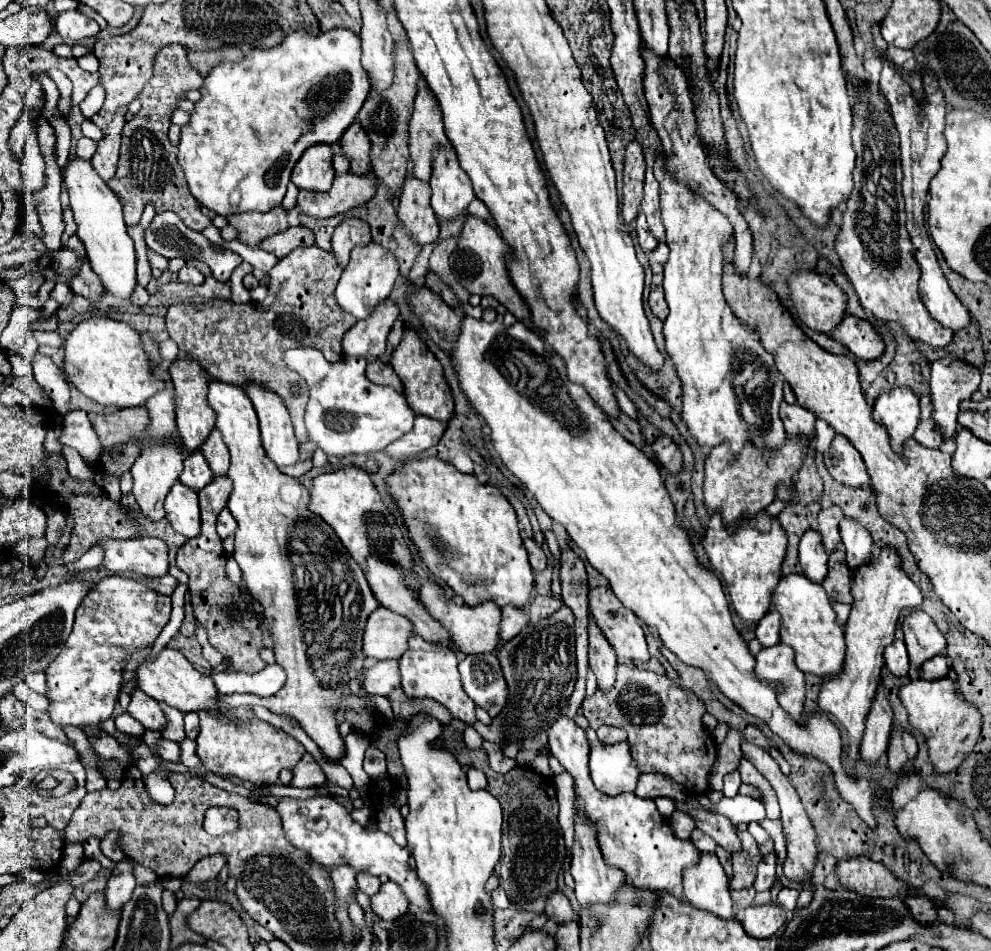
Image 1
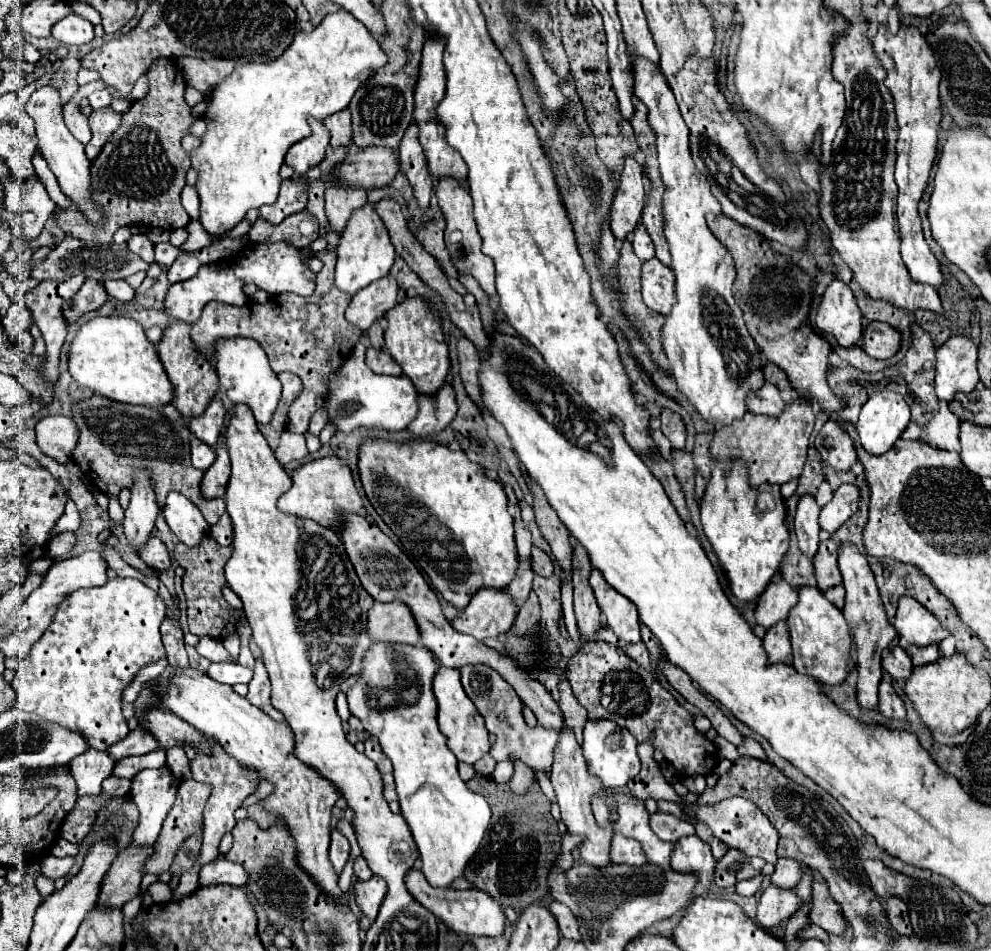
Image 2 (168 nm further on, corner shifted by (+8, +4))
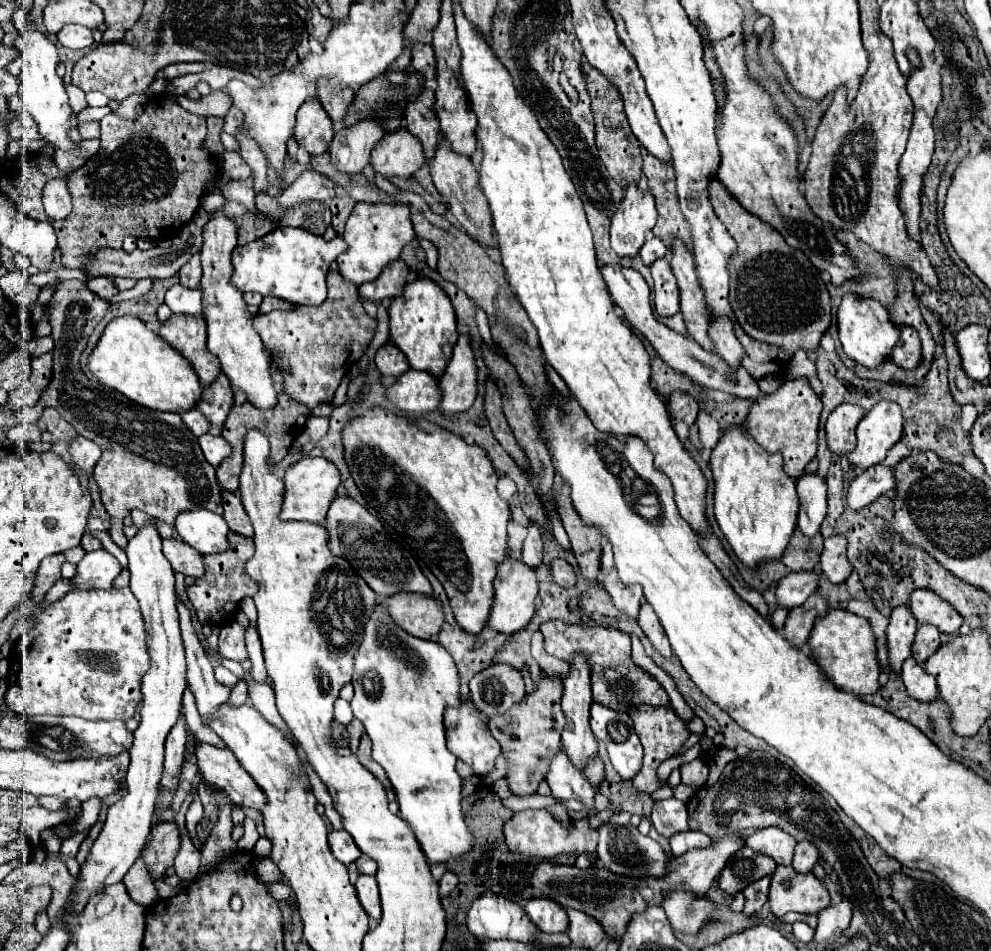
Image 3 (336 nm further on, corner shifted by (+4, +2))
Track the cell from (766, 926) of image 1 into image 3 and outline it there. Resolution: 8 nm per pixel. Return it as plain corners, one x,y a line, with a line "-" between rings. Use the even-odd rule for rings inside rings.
777,866
771,876
769,906
775,916
787,912
817,914
821,908
829,906
829,890
813,872
801,874
793,866

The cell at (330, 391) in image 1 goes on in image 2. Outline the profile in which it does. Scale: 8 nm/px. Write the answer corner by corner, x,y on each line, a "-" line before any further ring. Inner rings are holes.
357,342
345,364
327,376
327,390
321,398
321,408
327,410
329,422
335,426
335,432
341,434
351,434
357,428
399,432
405,430
417,414
417,392
413,382
405,376
381,376
371,372
365,364
365,346

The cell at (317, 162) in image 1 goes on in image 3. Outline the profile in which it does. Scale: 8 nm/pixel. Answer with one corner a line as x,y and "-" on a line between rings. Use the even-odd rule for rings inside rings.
309,98
309,102
297,110
293,134
309,154
323,154
327,150
333,138
333,126
319,98

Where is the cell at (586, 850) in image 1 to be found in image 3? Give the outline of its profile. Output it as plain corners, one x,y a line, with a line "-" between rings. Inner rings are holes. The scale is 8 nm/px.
575,654
569,662
569,672
565,678
565,692
561,706
567,716
567,726
563,730
563,752
571,758
577,770
583,770
585,762
597,754
597,740
589,726
589,706
591,706
591,662
587,654

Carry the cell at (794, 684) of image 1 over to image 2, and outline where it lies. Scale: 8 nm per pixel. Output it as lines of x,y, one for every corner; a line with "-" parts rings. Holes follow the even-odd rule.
783,620
767,630
767,634
763,638
763,648
767,652
769,664
789,662
789,658
791,658
791,642
789,642
787,624

